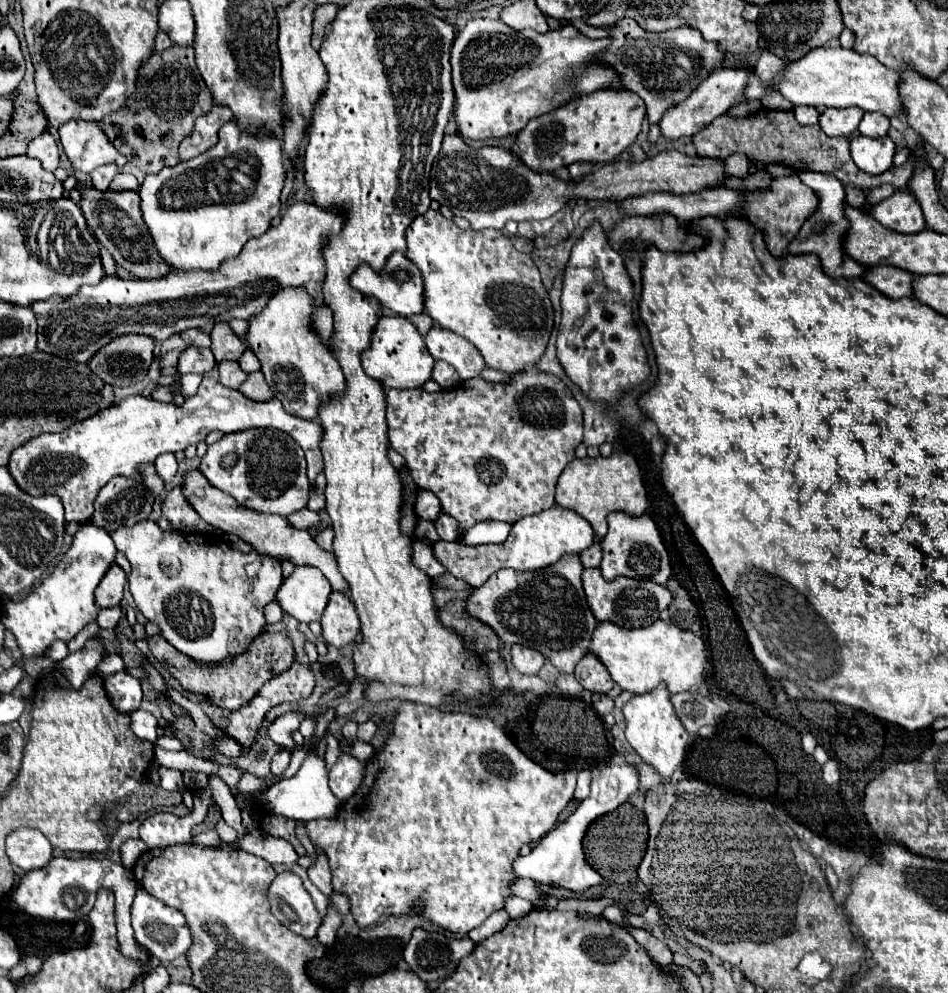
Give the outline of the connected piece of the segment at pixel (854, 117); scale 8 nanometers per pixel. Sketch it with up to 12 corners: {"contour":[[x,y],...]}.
{"contour":[[826,108],[820,126],[828,136],[852,136],[860,108]]}

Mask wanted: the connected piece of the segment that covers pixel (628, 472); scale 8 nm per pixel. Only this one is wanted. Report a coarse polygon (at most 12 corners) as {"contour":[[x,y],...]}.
{"contour":[[632,454],[574,458],[556,504],[606,536],[614,510],[648,508]]}

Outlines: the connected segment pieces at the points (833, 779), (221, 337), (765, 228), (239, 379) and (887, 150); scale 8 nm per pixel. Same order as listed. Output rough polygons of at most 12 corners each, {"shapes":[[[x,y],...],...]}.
{"shapes":[[[829,758],[822,766],[822,780],[828,786],[841,780],[838,763]],[[228,324],[212,330],[216,362],[240,360],[244,342]],[[798,176],[746,192],[744,216],[782,256],[816,194]],[[238,362],[218,364],[226,388],[240,388],[246,372]],[[888,136],[852,138],[850,154],[862,172],[876,176],[894,166]]]}

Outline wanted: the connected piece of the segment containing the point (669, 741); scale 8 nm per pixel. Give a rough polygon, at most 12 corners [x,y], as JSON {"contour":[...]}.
{"contour":[[666,686],[626,702],[626,740],[664,780],[690,736]]}

